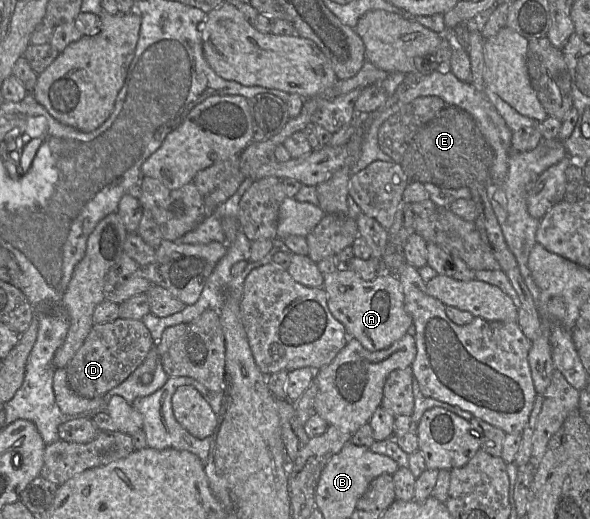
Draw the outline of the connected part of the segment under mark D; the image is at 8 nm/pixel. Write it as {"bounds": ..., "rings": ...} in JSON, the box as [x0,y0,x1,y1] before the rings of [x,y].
{"bounds":[66,318,154,397],"rings":[[[118,318],[113,322],[94,324],[84,343],[66,366],[68,383],[82,397],[103,396],[140,366],[154,346],[150,331],[141,320]]]}

